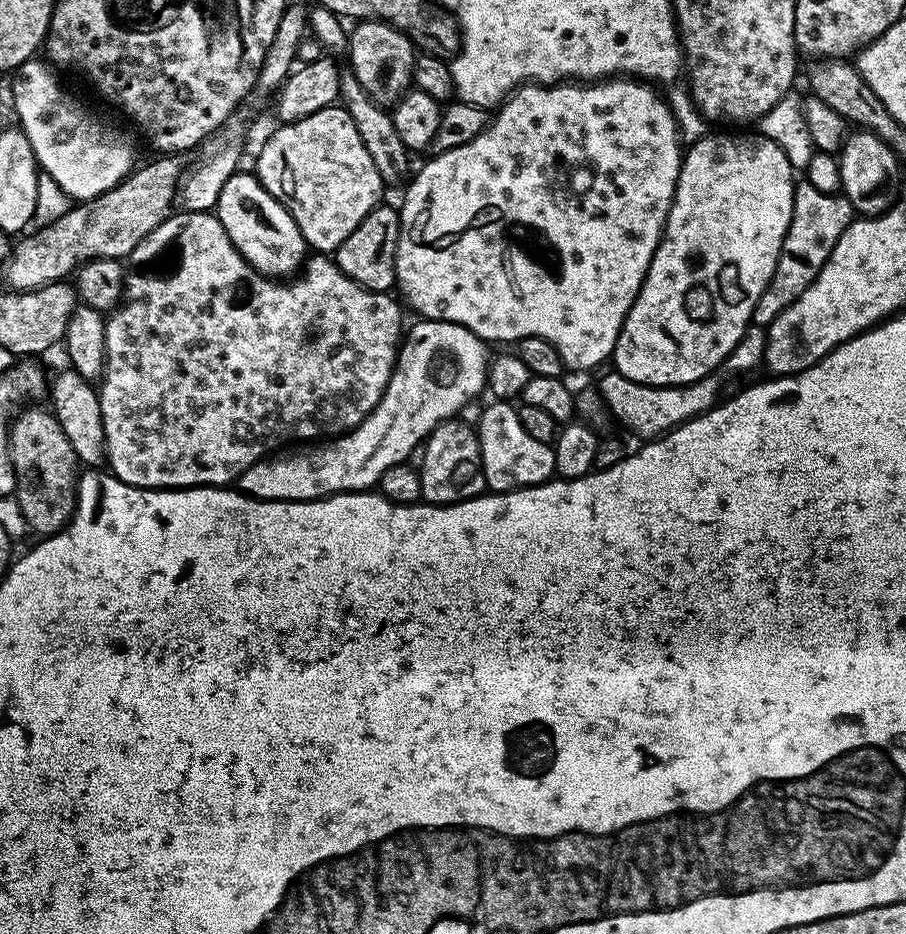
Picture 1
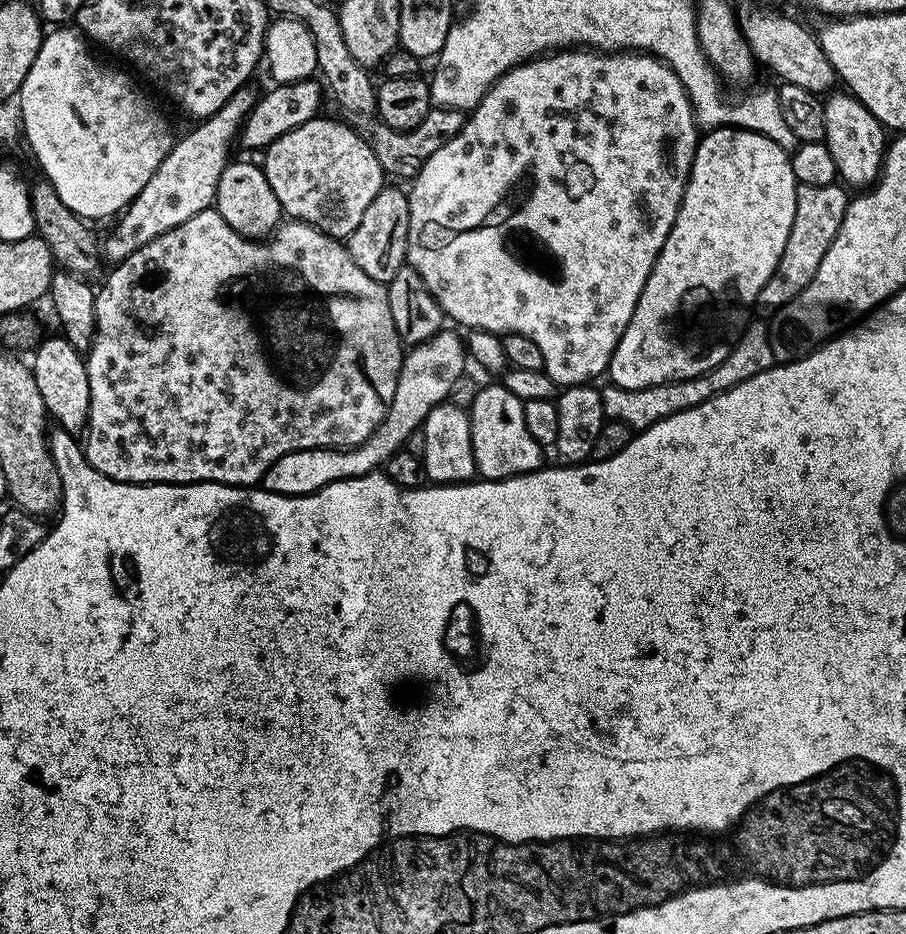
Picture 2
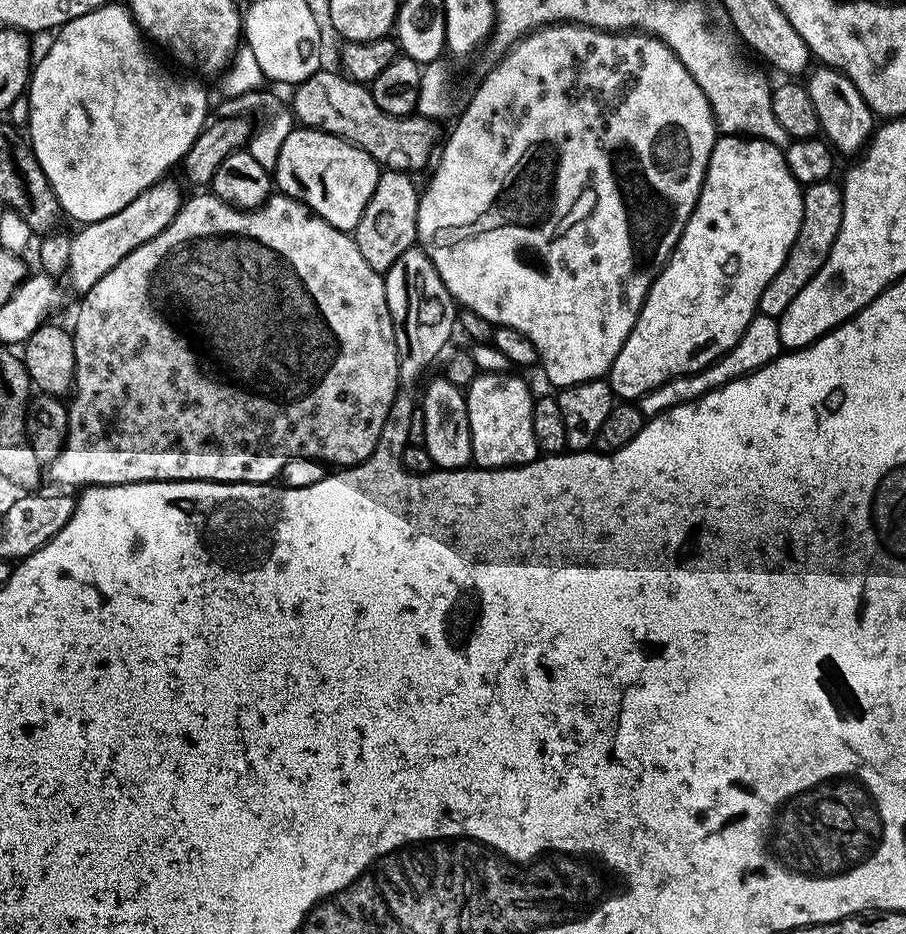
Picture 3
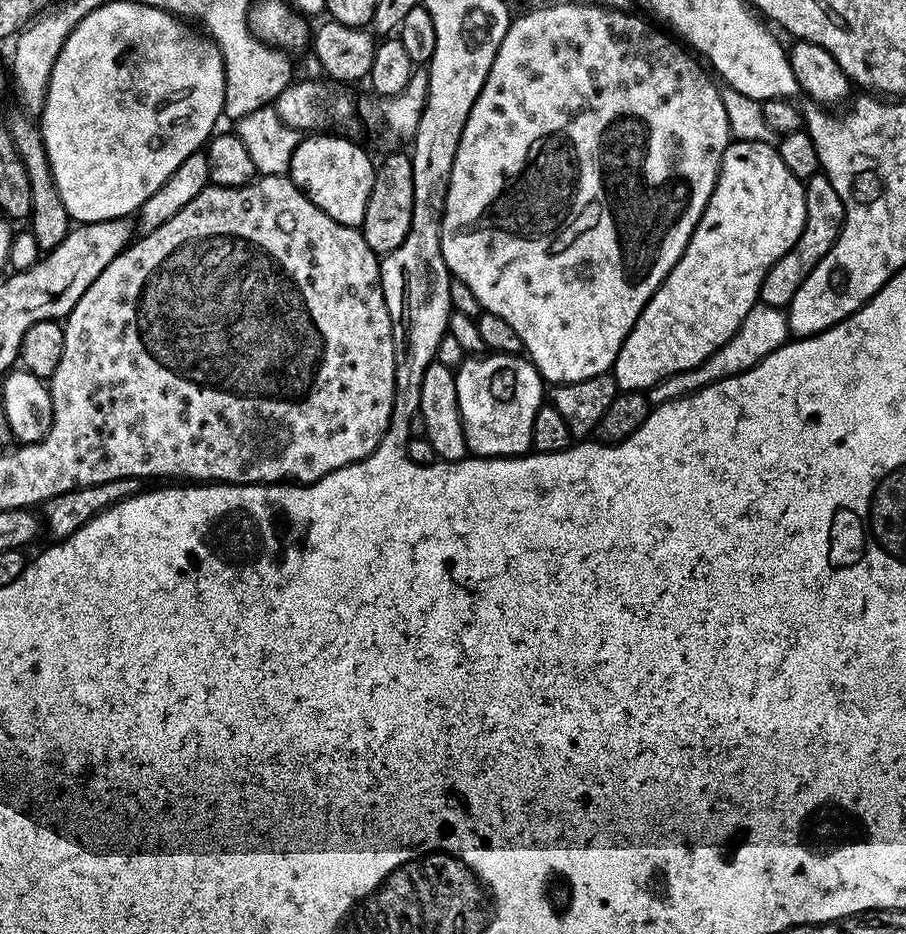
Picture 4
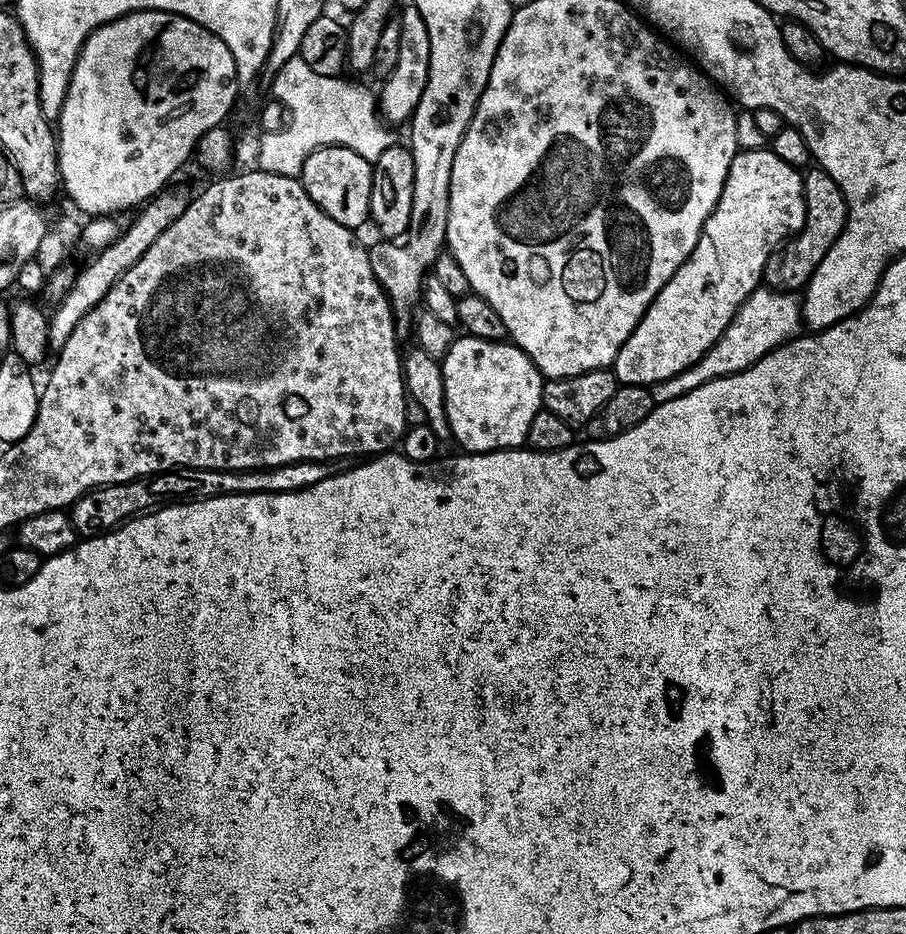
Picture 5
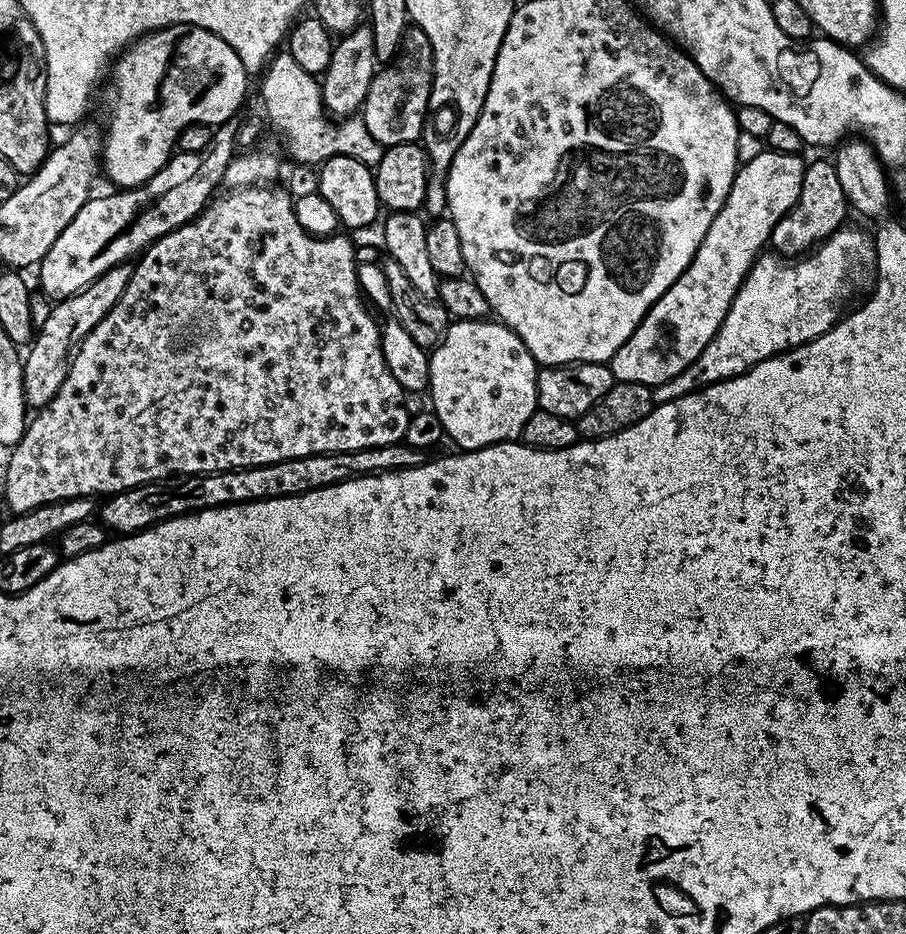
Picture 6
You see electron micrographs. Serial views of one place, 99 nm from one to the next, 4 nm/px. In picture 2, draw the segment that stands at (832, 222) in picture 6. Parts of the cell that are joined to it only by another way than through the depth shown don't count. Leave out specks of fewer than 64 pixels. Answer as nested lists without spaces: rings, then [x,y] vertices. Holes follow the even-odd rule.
[[[839,183],[830,186],[796,185],[796,205],[794,206],[794,226],[790,226],[790,238],[786,238],[786,250],[782,250],[782,258],[778,258],[778,266],[774,274],[770,274],[770,282],[762,286],[755,302],[757,309],[775,314],[782,306],[786,306],[818,274],[818,266],[822,266],[822,258],[826,258],[826,250],[830,250],[830,242],[838,234],[842,226],[842,218],[848,209],[849,193]]]

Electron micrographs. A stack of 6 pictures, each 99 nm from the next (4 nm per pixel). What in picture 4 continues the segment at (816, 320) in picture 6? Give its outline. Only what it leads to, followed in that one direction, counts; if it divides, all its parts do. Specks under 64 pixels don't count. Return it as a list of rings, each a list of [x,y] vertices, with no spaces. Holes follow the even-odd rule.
[[[758,302],[750,310],[750,314],[746,314],[746,318],[742,318],[742,326],[738,326],[735,334],[710,358],[706,358],[701,364],[694,366],[690,370],[667,376],[661,384],[656,384],[653,388],[647,389],[648,403],[652,406],[665,404],[671,400],[688,396],[691,392],[697,392],[699,388],[705,388],[719,380],[742,374],[746,370],[750,370],[758,362],[762,362],[762,358],[766,358],[771,352],[778,350],[785,343],[785,313],[774,306],[766,306]]]

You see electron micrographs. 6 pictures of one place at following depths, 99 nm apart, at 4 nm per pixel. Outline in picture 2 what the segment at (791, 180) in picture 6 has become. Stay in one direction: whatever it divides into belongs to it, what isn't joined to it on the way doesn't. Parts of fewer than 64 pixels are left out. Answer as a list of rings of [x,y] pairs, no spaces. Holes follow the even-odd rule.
[[[727,127],[715,128],[714,131],[703,133],[697,139],[692,169],[684,187],[680,209],[674,218],[674,226],[650,270],[650,278],[646,278],[646,286],[638,298],[638,306],[634,306],[634,314],[608,363],[606,376],[611,383],[626,390],[638,390],[675,380],[689,380],[718,366],[722,362],[722,358],[726,358],[726,354],[730,354],[730,350],[740,339],[741,332],[744,331],[744,325],[749,319],[748,311],[753,311],[762,286],[766,286],[766,282],[770,282],[770,274],[774,274],[774,270],[778,266],[778,258],[782,258],[782,250],[786,250],[786,238],[790,238],[790,226],[794,226],[796,185],[789,153],[781,150],[777,144],[770,142],[770,138],[766,138],[762,134],[745,132],[743,128]]]

